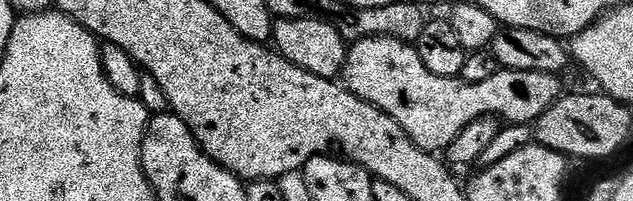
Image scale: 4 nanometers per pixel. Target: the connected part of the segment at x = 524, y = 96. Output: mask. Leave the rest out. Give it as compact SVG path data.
M389 36L357 40L348 49L343 83L358 98L390 114L422 150L443 153L479 116L494 116L508 124L535 125L536 119L560 99L561 77L555 72L501 68L486 82L466 82L455 76L439 76L426 70L415 47Z

